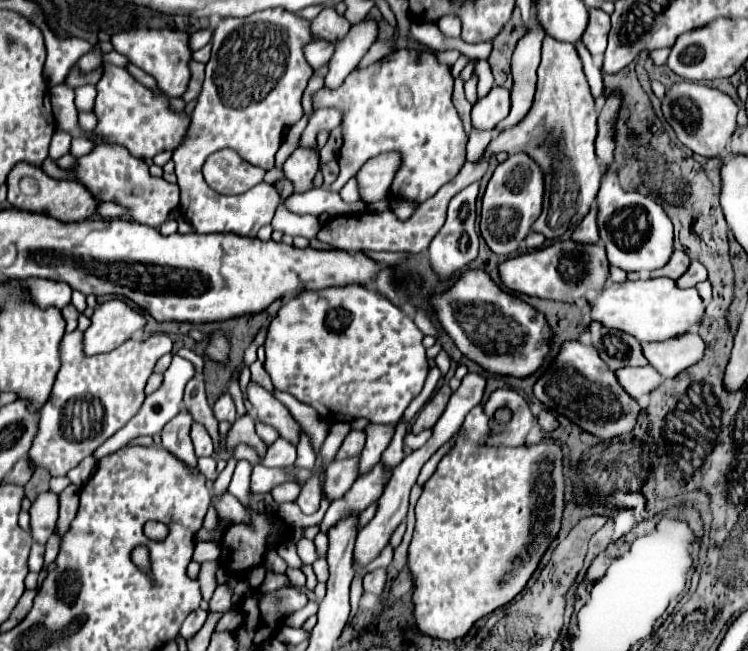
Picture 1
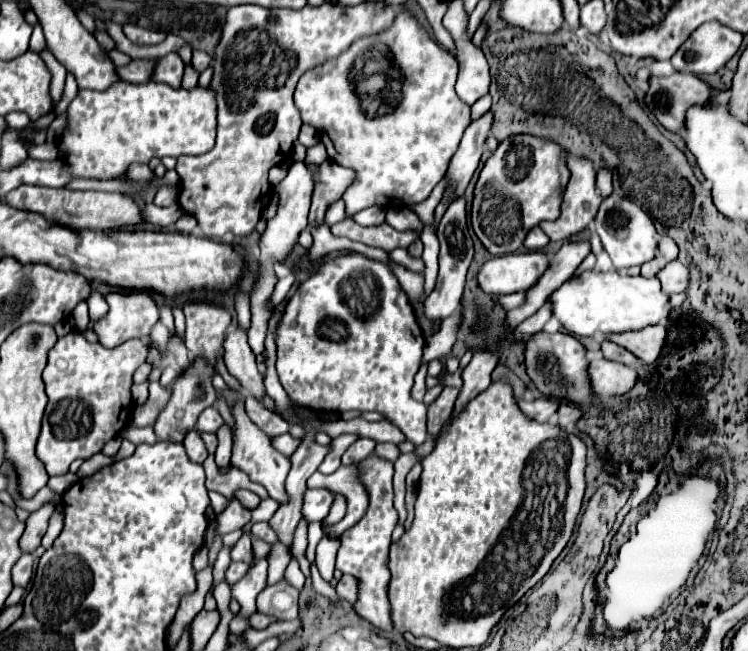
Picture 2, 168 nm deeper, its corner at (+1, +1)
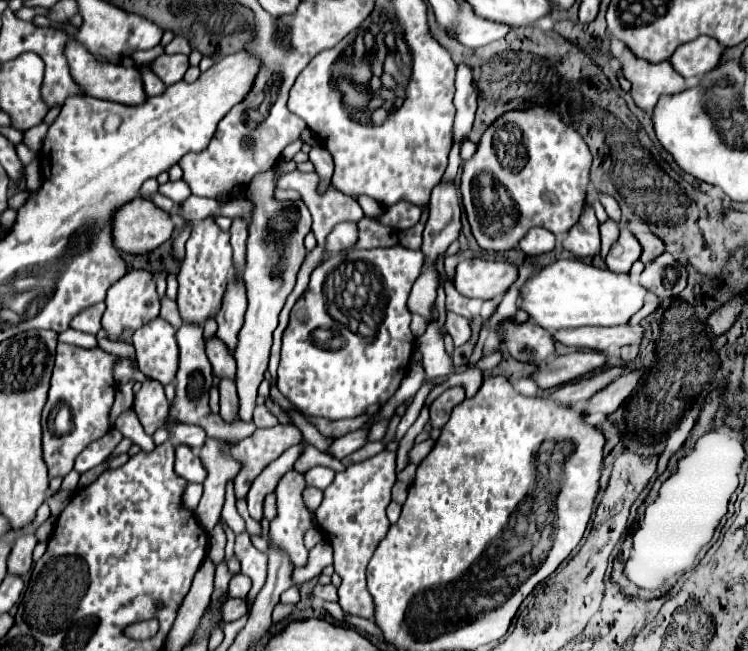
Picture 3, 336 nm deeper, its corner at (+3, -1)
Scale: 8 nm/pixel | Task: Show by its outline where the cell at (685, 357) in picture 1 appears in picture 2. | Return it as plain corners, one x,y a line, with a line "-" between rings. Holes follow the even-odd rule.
651,325
651,327
639,329
639,331
611,333
611,335
607,335
607,339
633,351
633,355
637,355
643,363
653,365
663,353
663,347
667,341
667,327

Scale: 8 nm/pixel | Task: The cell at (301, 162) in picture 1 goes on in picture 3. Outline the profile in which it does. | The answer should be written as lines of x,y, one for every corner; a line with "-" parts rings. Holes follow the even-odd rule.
272,169
256,175
253,185
247,191
247,197
255,203
253,221
249,225
249,239
247,239
247,269
243,275
245,289
247,289
247,313
245,313
245,325
239,331
239,343
235,349
235,363
237,363
237,393
239,393
239,417
241,421
251,421
257,387
263,381
263,373
267,371
269,363
269,351
273,343
273,331
277,327
279,311
285,305
285,299
293,291
296,284
299,267
305,259
304,238
311,231
312,217
307,206
302,201
275,201
273,193
275,183
272,178
-
297,209
297,223
295,231
287,235
287,239
277,239
275,243
267,243
267,231
271,231
269,223
275,219
275,215
281,215
283,211

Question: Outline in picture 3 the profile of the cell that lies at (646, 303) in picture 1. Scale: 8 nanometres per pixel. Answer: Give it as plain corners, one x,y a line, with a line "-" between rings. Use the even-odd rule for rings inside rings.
577,259
555,261
547,265
537,277
529,279
521,287
525,309
533,323
555,333
559,329
577,329
577,327
613,327
627,325
629,319
643,307
647,289
629,275
617,275
609,269
593,267

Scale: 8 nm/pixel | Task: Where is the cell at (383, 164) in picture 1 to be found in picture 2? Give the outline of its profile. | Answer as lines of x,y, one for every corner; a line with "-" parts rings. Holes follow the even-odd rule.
333,159
323,161
317,171
313,171
313,215
309,215
309,225
319,227
325,223
327,209
341,199
343,191
353,181
353,171
337,165

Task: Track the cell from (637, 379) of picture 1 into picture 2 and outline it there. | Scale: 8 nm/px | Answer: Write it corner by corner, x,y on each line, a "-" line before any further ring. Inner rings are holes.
591,359
589,361
589,381
591,389
601,395
625,395
637,381
637,367
627,367
623,363
607,361
607,359

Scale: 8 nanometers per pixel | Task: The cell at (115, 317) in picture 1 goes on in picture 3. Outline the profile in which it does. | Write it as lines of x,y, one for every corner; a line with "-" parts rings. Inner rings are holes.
131,271
125,277
121,277
117,283
113,283
109,287
105,303
107,303
107,311
103,315
101,325
107,333
107,339
111,339
111,341
119,341
123,331
127,331
127,329
137,331
139,327
147,325
151,319
157,319
159,307
161,307
157,291
155,291
155,281
149,271

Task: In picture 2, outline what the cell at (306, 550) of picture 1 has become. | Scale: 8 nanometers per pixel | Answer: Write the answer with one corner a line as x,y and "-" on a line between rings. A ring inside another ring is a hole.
273,543
271,551
267,555
267,563
269,563
269,577
267,577
267,585
275,585
279,581
279,575
285,573
287,565
291,561
291,553
285,545
281,543

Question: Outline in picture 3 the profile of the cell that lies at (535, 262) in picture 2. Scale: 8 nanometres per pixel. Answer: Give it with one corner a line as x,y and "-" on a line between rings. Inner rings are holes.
465,259
459,261
455,273
455,289
465,297
495,299
503,297
507,289
517,281
519,271
505,261

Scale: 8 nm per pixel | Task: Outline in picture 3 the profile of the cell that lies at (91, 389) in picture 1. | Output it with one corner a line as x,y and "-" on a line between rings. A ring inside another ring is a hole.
67,343
57,345
49,397
41,417
43,461
49,469
49,477
65,477
73,469
75,457
111,429
109,413
115,401
113,369
119,359
119,355
111,355
99,347
83,349

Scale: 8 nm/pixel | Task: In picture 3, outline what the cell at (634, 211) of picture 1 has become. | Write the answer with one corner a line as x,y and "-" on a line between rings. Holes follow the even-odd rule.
621,227
619,239
613,243
609,255
605,257
605,263
613,273
629,273
631,265
641,257
641,251
643,249
637,237
627,227

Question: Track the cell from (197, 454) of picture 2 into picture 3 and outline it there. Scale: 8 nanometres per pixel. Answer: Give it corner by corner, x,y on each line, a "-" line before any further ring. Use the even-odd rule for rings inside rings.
177,445
175,473
183,475
191,483
203,483
203,479
207,477
207,471
203,471
203,463
199,463
199,455
187,445

